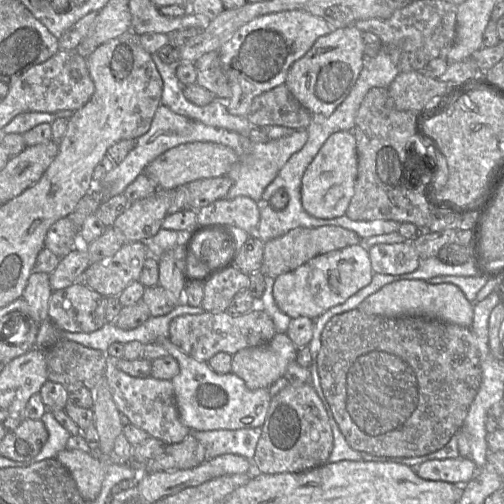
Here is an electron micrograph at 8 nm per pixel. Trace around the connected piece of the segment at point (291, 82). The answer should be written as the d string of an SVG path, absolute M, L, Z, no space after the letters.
M354 25L319 37L310 50L293 63L284 85L312 115L330 116L354 88L365 59L363 32Z

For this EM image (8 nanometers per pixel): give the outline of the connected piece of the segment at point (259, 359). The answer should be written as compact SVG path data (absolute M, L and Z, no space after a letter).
M277 333L264 345L232 355L231 373L241 378L249 389L269 388L284 377L288 365L296 360L297 351L286 333Z

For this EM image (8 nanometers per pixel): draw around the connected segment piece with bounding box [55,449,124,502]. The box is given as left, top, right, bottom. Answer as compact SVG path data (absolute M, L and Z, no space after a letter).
M77 449L62 450L55 459L69 470L86 502L93 501L98 497L104 480L105 468L108 467L108 464L124 464L123 462L110 461L110 458L98 460Z

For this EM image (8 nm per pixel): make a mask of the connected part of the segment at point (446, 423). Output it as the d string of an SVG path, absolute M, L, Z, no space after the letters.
M355 308L333 316L320 341L320 385L352 449L375 456L424 456L442 449L461 430L481 383L479 352L469 327L420 316L369 315Z

